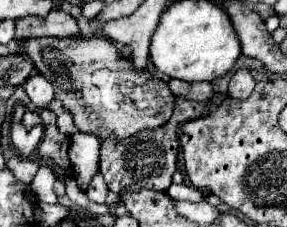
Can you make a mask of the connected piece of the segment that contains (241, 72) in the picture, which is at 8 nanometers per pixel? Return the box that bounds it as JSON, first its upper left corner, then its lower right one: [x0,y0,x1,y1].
[229,67,255,99]

